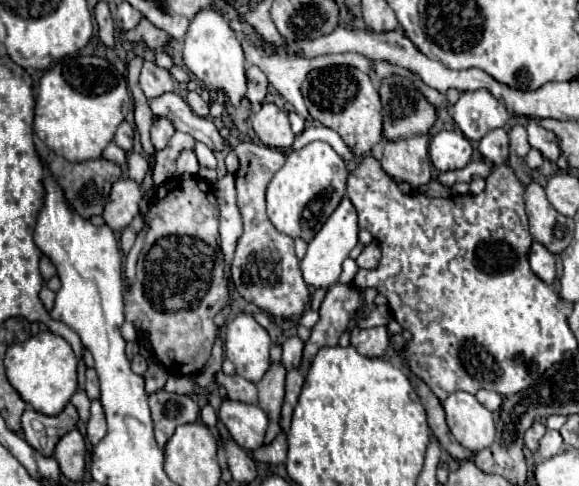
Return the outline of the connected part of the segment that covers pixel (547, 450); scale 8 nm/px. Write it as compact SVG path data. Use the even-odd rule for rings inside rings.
M546 429L546 435L542 437L540 441L540 449L538 449L538 455L540 457L546 457L550 459L552 455L556 455L560 449L562 449L562 435L558 431L552 431L552 429Z

